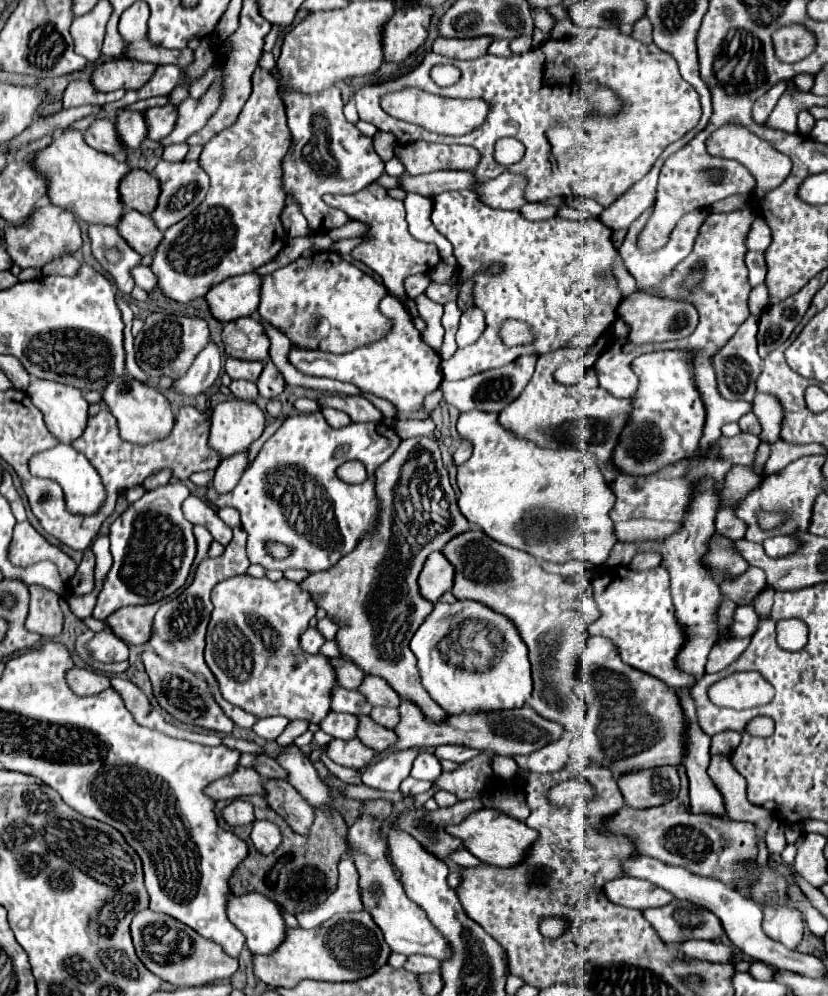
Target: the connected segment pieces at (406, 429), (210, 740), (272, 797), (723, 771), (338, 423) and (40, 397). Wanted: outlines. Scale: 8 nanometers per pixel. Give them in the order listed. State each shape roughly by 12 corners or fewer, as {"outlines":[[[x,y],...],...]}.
{"outlines":[[[431,419],[396,420],[394,430],[402,440],[433,437]],[[116,678],[112,688],[140,726],[218,746],[220,736],[198,734],[166,722],[146,694],[130,680]],[[264,780],[264,798],[306,834],[314,808],[286,782]],[[728,756],[710,760],[708,776],[732,820],[768,830],[772,812],[748,802],[746,780]],[[322,408],[322,414],[332,428],[342,428],[352,422],[346,412]],[[34,378],[26,390],[60,444],[88,422],[78,388]]]}

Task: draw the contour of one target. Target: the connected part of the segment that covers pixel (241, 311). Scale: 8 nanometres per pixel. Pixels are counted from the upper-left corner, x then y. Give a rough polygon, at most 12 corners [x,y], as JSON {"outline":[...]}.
{"outline":[[254,272],[216,284],[206,294],[218,322],[252,316],[260,278]]}

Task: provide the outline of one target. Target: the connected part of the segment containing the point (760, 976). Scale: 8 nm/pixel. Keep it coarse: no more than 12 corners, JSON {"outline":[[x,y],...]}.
{"outline":[[762,962],[750,964],[750,976],[756,980],[770,980],[772,968]]}

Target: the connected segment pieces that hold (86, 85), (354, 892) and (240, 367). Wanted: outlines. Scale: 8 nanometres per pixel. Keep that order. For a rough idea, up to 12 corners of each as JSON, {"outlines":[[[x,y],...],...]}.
{"outlines":[[[72,80],[64,90],[64,108],[120,100],[124,89],[94,90],[90,82]],[[348,854],[338,886],[316,908],[296,914],[300,928],[316,928],[336,912],[364,908],[358,872]],[[228,358],[224,364],[232,380],[256,382],[262,362]]]}

